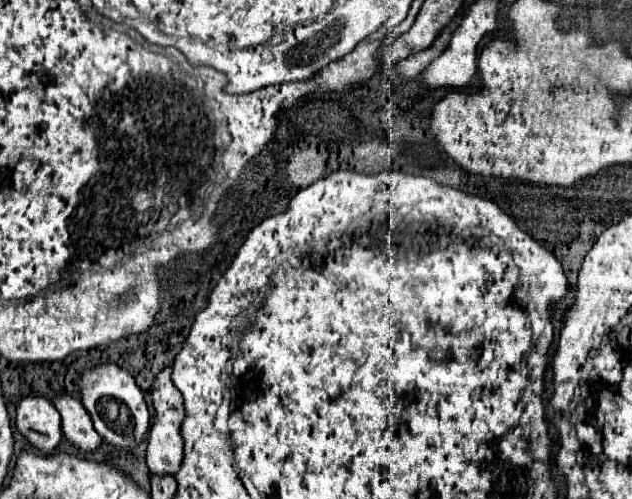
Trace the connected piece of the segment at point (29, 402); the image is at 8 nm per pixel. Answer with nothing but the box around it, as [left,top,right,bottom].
[16,396,62,452]

